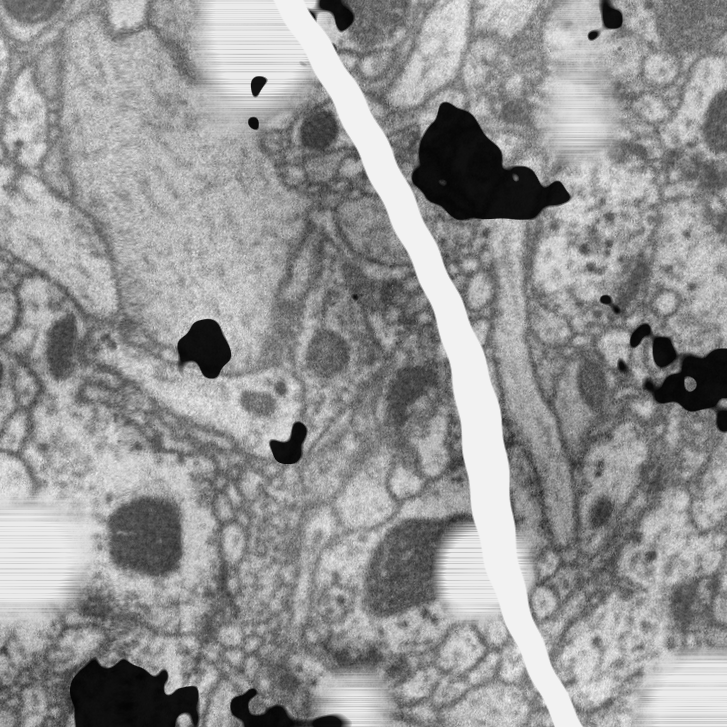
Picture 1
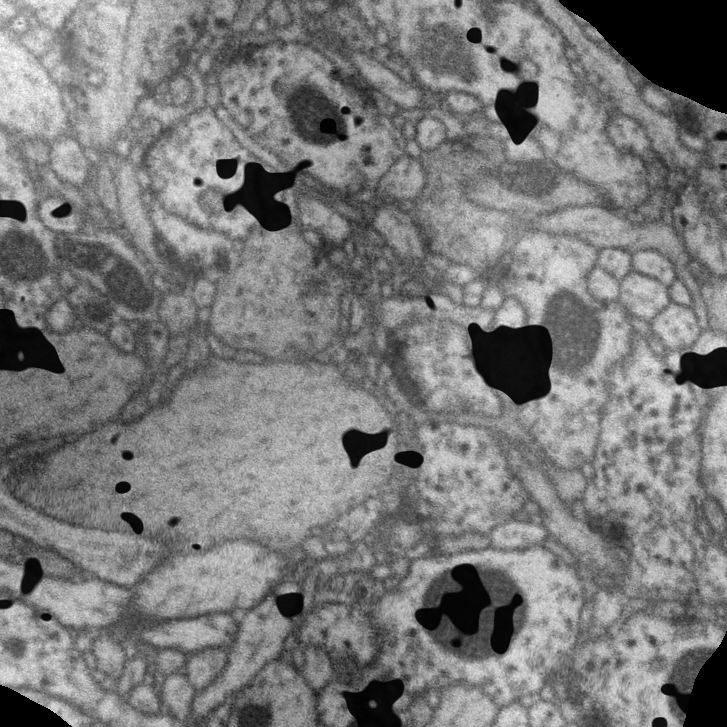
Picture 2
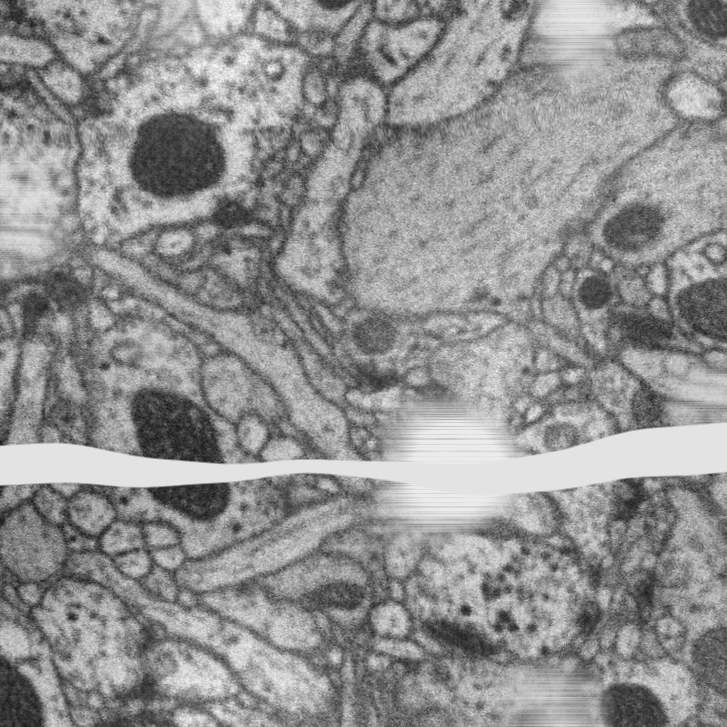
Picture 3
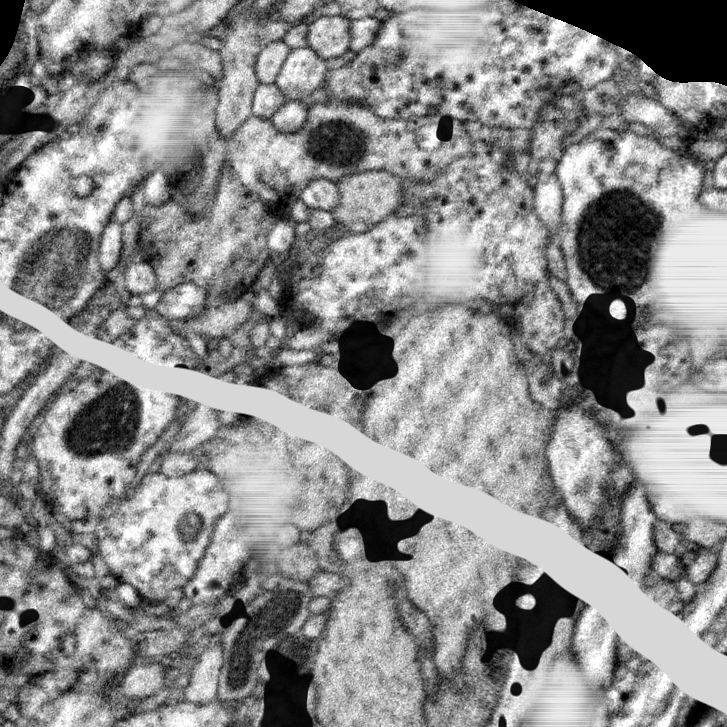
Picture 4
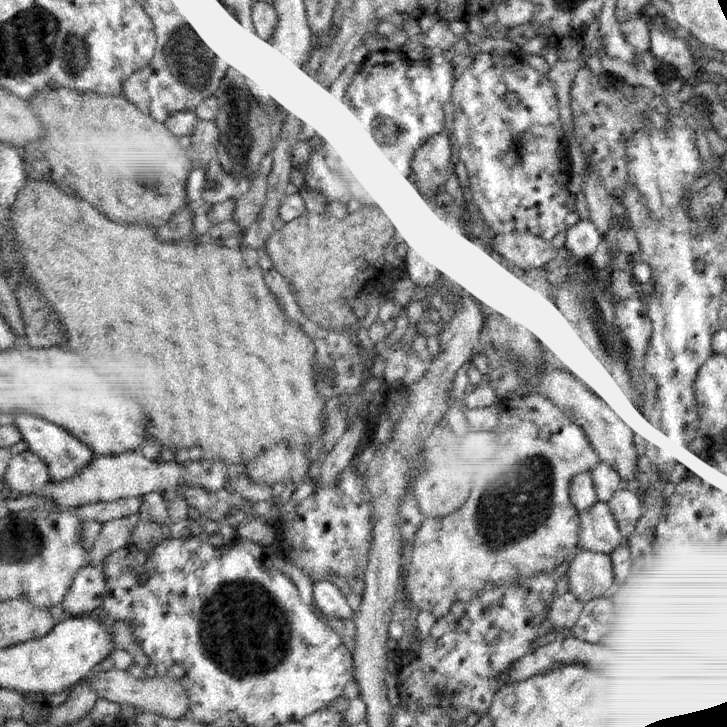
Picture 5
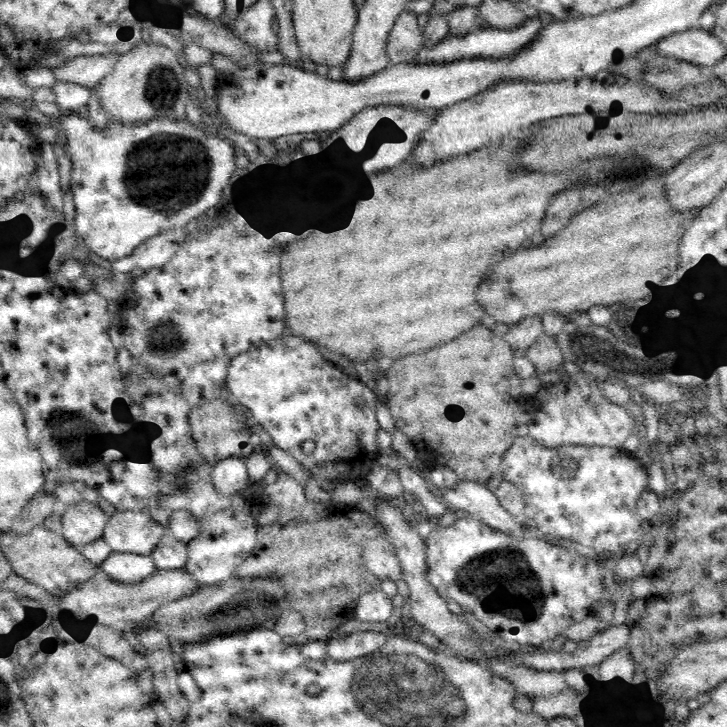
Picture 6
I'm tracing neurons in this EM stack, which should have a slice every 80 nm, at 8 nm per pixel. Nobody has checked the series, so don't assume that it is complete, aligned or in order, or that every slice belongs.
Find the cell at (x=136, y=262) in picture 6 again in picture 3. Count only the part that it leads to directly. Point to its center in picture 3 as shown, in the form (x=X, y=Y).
(x=176, y=242)

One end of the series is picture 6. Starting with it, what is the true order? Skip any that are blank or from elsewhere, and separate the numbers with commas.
6, 4, 2, 5, 3, 1

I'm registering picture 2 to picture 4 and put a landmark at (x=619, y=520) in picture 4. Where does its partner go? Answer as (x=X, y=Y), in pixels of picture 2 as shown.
(x=190, y=610)

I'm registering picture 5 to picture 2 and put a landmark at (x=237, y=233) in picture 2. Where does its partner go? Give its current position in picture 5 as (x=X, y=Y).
(x=358, y=195)

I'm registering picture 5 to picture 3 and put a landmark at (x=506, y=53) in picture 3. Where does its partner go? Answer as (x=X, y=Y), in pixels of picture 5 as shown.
(x=27, y=354)

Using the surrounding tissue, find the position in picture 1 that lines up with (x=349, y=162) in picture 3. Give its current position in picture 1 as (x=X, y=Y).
(x=156, y=368)

